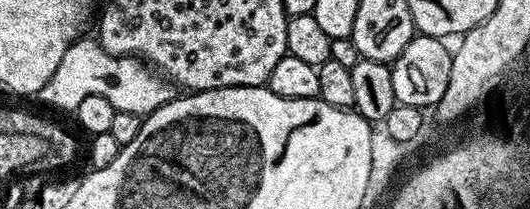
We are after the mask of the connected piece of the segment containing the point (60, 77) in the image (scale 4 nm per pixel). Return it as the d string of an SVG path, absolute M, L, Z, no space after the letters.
M80 38L65 50L61 66L49 78L49 82L37 93L38 99L55 108L73 110L90 96L109 98L117 112L132 112L148 117L163 104L173 99L173 88L162 75L156 74L144 61L134 56L114 56L104 50L94 39Z

